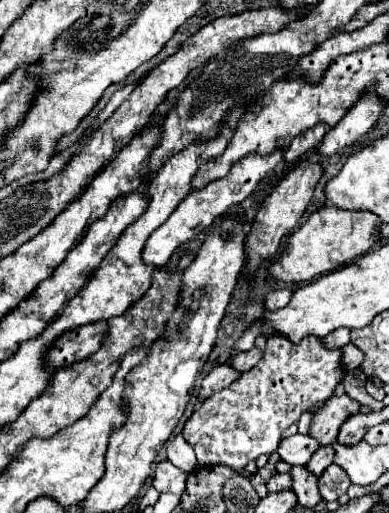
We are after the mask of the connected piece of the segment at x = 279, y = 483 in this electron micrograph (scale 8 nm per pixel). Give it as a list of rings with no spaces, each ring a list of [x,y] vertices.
[[[276,473],[274,477],[270,477],[270,479],[268,479],[266,487],[268,487],[268,491],[272,491],[272,493],[278,493],[278,491],[290,489],[290,487],[292,487],[290,473]]]

